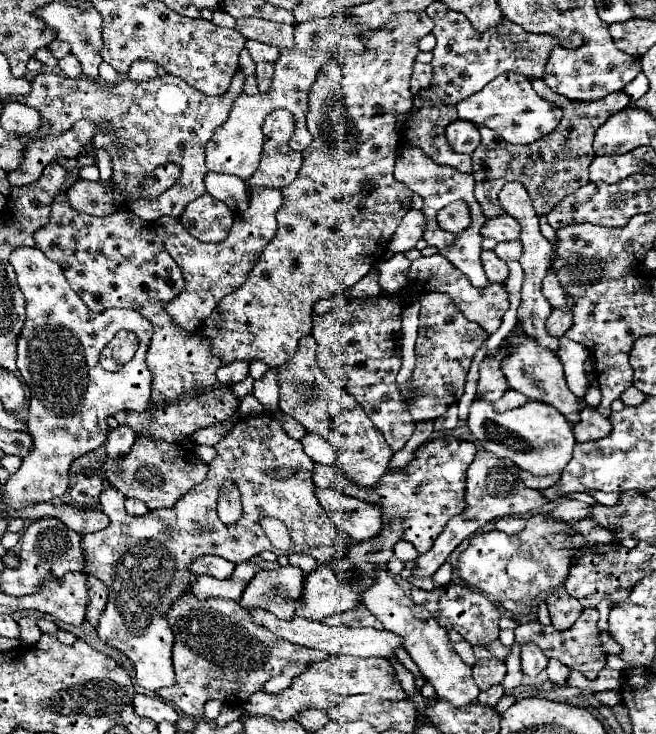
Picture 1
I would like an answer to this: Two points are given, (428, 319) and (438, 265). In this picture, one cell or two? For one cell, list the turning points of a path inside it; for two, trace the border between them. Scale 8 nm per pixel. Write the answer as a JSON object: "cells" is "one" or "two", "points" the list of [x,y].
{"cells":"two","points":[[419,298],[437,292],[448,294],[467,320],[475,321],[490,335]]}

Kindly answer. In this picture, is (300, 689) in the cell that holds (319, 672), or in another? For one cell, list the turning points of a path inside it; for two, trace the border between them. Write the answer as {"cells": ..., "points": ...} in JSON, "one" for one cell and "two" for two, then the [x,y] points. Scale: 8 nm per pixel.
{"cells":"one","points":[[314,686]]}

